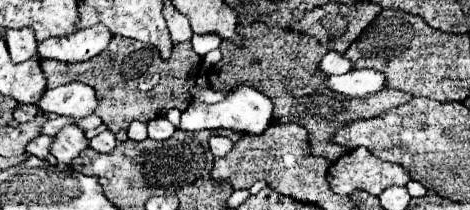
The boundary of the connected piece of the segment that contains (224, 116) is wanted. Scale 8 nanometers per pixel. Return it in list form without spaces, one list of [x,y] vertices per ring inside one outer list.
[[[239,86],[235,88],[223,102],[217,104],[199,104],[191,102],[189,108],[181,114],[181,130],[205,130],[205,128],[229,128],[229,130],[239,130],[245,134],[261,134],[268,128],[273,120],[273,100],[269,96],[263,96],[255,88],[249,86]]]

